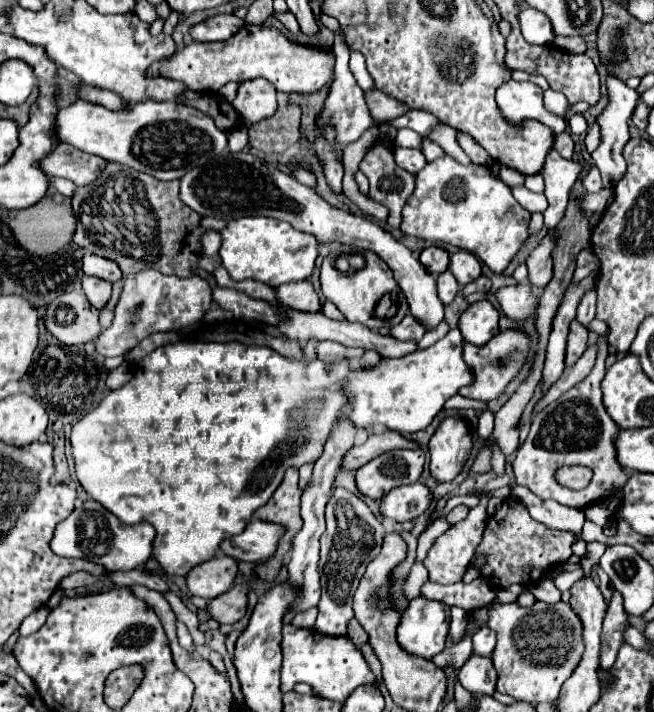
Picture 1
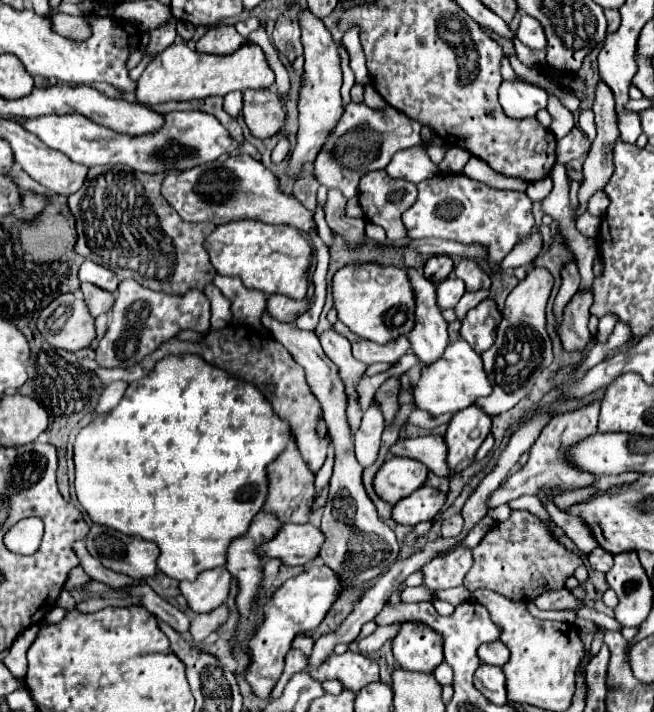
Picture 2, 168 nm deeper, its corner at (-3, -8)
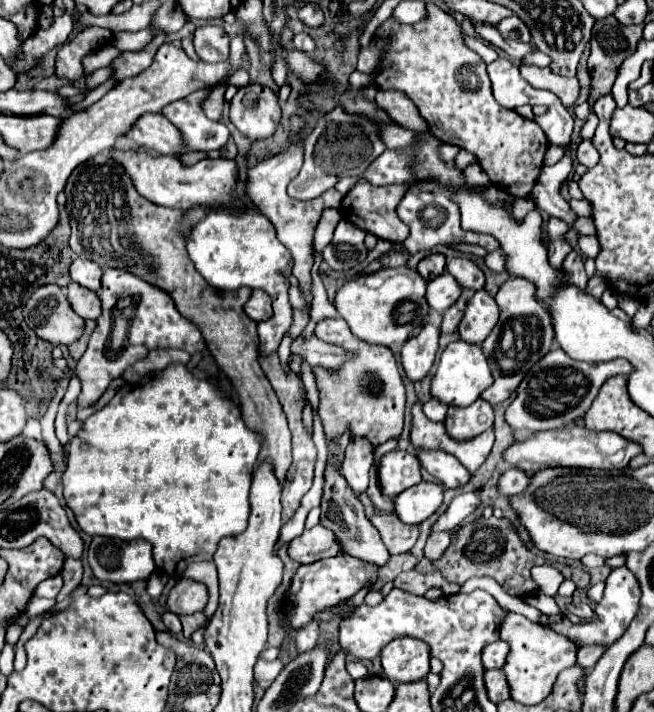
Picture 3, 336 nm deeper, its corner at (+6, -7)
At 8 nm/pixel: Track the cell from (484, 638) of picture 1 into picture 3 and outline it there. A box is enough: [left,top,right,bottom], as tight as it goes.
[482,641,510,669]

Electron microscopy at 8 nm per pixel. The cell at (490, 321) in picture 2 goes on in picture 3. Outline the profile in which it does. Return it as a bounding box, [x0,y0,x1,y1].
[458,291,498,343]

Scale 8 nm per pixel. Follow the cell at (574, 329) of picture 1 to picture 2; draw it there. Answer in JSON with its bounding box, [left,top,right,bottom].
[559,292,593,352]

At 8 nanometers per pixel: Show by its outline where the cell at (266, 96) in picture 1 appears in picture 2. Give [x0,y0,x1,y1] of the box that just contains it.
[243,90,285,138]

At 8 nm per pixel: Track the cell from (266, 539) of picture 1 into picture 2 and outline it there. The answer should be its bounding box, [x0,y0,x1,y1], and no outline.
[261,524,323,566]

